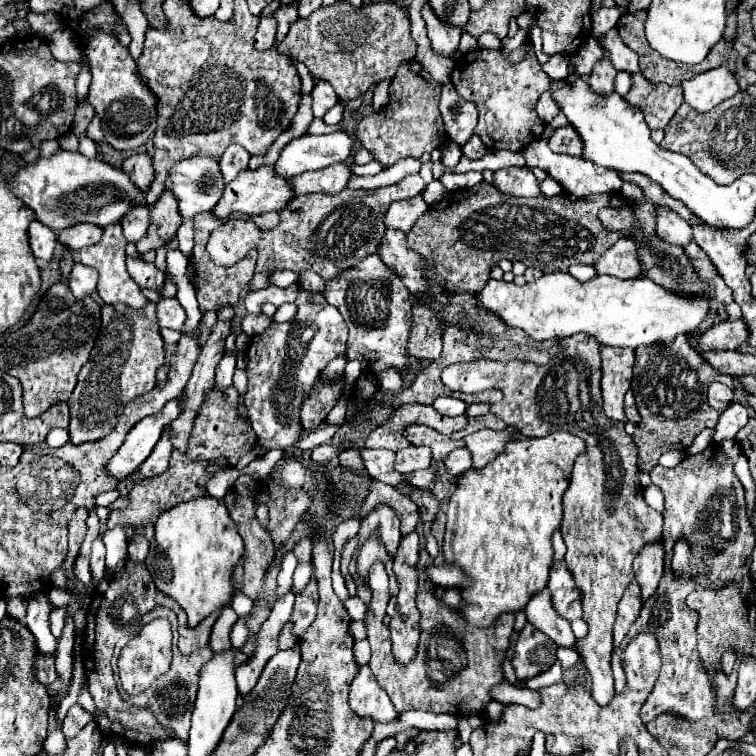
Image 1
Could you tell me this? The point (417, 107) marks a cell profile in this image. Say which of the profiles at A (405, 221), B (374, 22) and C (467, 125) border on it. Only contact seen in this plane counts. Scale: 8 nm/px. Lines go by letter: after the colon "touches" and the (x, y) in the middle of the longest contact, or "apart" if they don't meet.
A: apart
B: touches (399, 66)
C: touches (439, 110)

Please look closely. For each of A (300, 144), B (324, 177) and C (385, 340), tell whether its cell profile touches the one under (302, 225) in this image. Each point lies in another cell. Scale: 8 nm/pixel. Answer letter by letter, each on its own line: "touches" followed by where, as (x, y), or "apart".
A: apart
B: touches (321, 192)
C: touches (350, 267)

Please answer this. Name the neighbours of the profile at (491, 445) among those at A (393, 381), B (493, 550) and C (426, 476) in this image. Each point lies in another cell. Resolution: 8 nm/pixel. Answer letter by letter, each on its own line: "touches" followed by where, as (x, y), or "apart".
A: apart
B: touches (493, 458)
C: apart

